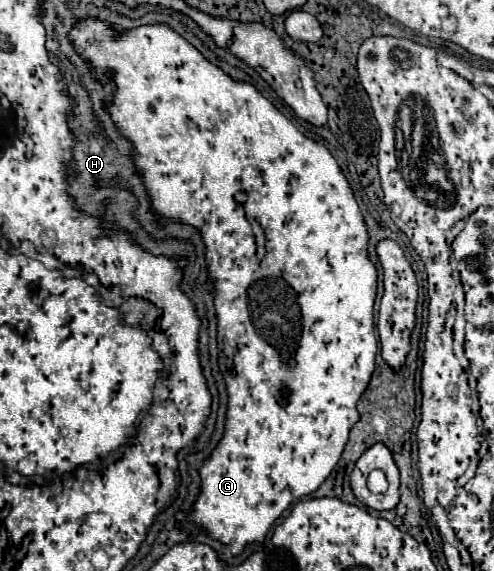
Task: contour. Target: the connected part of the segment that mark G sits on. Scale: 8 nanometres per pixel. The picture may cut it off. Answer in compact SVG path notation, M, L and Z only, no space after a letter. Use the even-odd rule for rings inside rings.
M86 19L80 21L78 27L70 33L70 39L74 41L76 51L92 63L92 69L96 71L98 79L106 79L106 71L114 73L116 83L116 95L114 103L110 105L110 113L114 123L120 127L122 135L128 137L136 147L136 167L144 173L144 183L152 201L152 209L162 217L162 221L182 221L190 223L200 229L202 239L206 243L206 261L210 277L216 279L214 289L214 303L216 303L217 329L234 349L234 361L230 373L226 373L226 385L228 385L228 413L226 413L226 433L224 439L214 449L212 457L200 467L202 477L202 489L196 499L194 511L188 517L190 521L206 527L210 537L230 545L230 551L234 555L240 555L244 545L256 541L262 543L266 533L270 531L272 523L288 509L296 499L316 491L326 477L336 467L344 445L348 441L350 427L360 419L356 411L356 403L360 395L366 391L378 341L374 335L374 297L376 297L376 277L378 271L374 263L368 259L368 231L366 223L362 219L362 213L358 209L358 203L354 199L354 193L342 175L336 159L330 155L330 151L324 145L318 145L316 141L304 137L268 99L264 99L250 83L238 83L230 79L224 71L220 71L216 65L208 63L186 39L182 39L178 33L174 33L168 25L144 25L138 29L132 29L128 35L114 33L106 23L100 19ZM250 219L258 221L258 225L266 233L266 255L264 259L258 259L256 251L256 237L252 231Z

